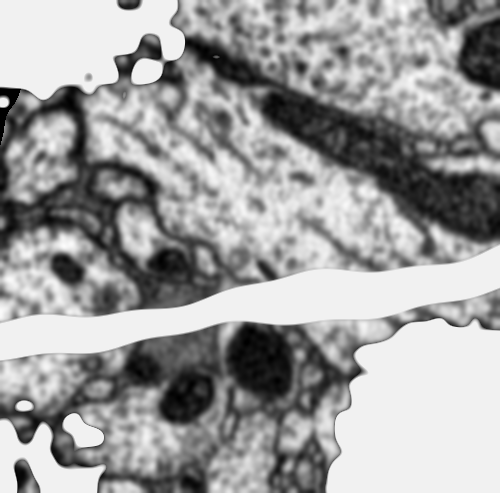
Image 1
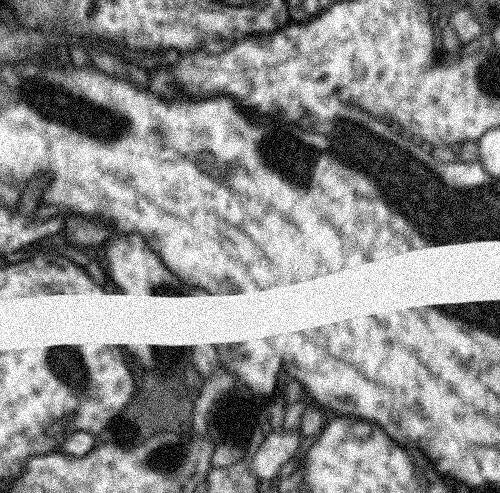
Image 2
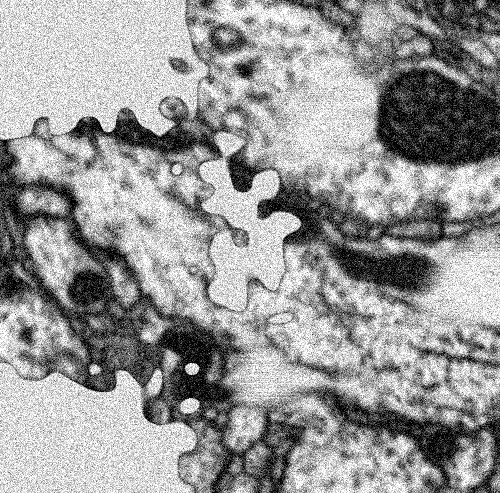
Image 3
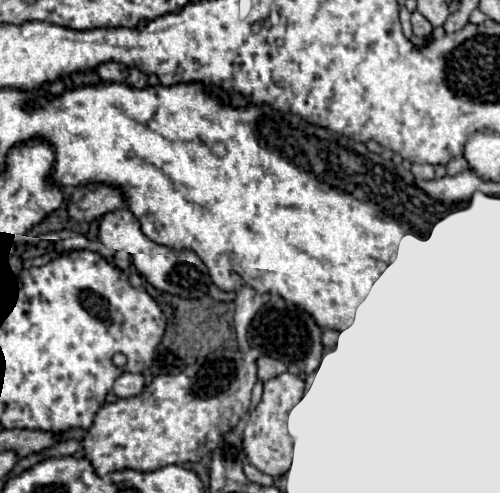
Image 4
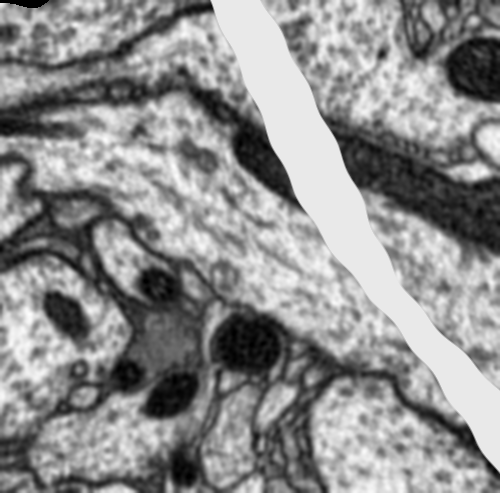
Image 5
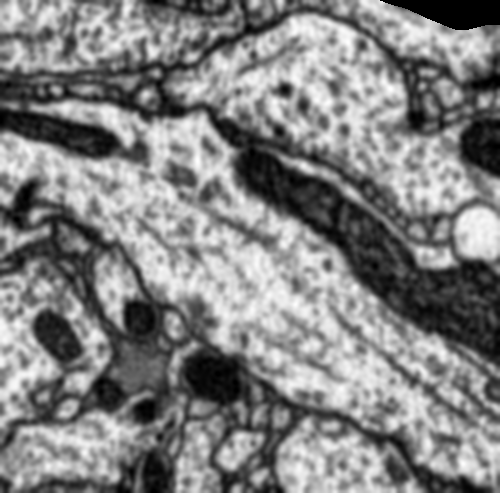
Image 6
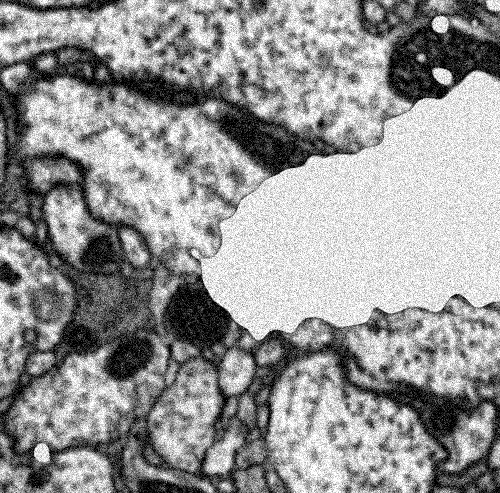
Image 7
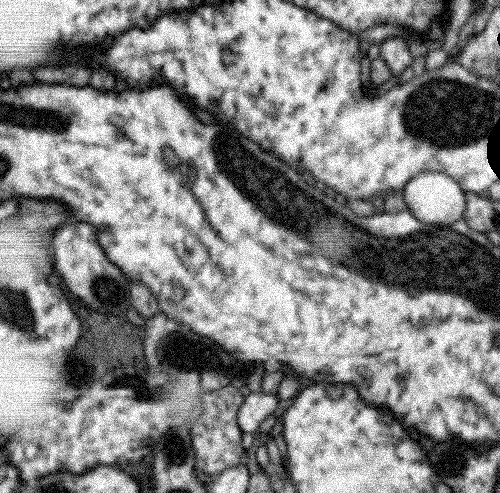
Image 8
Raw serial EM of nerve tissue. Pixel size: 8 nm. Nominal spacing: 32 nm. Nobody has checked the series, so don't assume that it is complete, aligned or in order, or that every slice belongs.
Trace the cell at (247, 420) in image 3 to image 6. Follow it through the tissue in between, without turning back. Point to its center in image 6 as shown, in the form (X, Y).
(243, 444)

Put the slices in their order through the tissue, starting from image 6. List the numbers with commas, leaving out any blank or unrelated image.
6, 2, 8, 5, 4, 1, 7, 3

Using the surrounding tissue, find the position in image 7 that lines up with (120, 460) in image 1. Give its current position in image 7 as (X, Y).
(70, 431)

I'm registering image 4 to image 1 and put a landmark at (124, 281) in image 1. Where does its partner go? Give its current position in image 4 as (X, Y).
(144, 303)

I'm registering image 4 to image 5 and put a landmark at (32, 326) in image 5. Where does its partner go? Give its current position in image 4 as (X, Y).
(64, 320)

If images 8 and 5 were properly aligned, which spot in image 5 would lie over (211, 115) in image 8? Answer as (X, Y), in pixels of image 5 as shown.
(231, 110)

